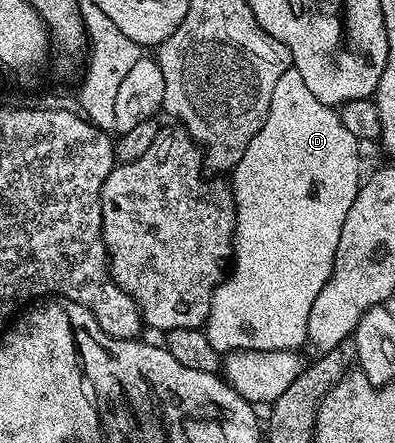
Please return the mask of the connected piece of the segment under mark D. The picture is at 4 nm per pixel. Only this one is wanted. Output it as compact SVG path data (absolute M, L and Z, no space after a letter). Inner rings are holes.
M289 69L279 76L279 84L275 84L275 92L271 92L271 108L267 112L267 120L259 132L255 132L255 140L247 144L247 152L243 152L243 160L231 171L231 185L233 188L233 199L235 200L235 232L233 233L233 256L231 259L231 273L225 281L220 282L215 288L211 300L211 312L205 321L204 331L207 340L211 340L211 348L222 352L231 350L262 350L263 352L275 352L276 350L297 350L304 347L307 342L307 331L309 329L309 313L311 304L319 296L323 284L333 271L335 260L335 248L339 248L339 232L343 232L343 220L347 220L347 211L351 204L355 204L357 190L361 187L363 173L361 174L361 150L358 140L343 128L341 115L332 106L324 106L315 95L303 84L303 76L299 72Z

